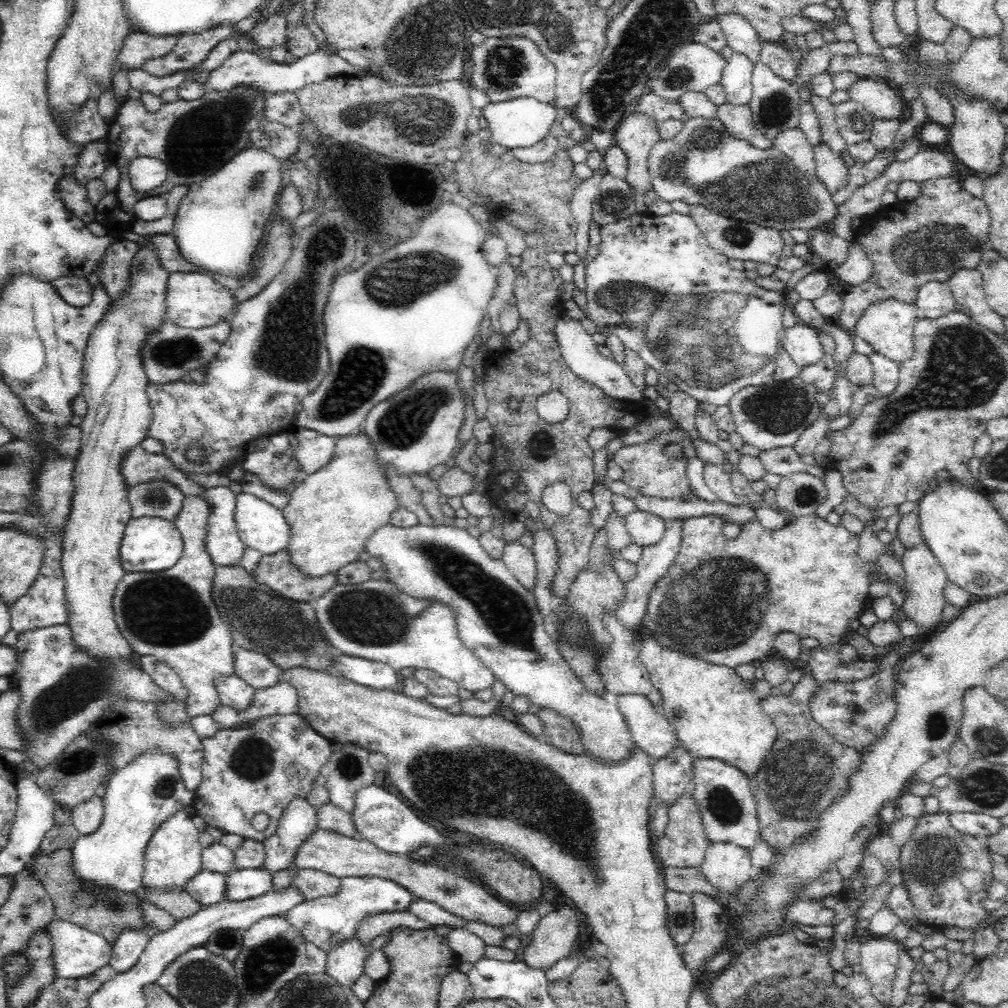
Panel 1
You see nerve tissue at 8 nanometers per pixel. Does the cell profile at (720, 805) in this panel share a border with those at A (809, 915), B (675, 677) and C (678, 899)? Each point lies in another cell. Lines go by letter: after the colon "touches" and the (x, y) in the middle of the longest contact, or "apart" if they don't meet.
A: apart
B: touches (725, 763)
C: apart

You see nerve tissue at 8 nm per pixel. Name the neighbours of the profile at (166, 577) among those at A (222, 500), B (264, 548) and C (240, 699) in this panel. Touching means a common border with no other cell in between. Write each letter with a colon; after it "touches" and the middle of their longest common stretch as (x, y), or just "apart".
A: touches (204, 530)
B: apart
C: touches (213, 685)

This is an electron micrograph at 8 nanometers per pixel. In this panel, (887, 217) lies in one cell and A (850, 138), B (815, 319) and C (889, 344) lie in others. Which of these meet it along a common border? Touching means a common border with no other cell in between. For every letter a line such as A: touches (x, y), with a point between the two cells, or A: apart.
A: apart
B: touches (841, 330)
C: touches (880, 301)

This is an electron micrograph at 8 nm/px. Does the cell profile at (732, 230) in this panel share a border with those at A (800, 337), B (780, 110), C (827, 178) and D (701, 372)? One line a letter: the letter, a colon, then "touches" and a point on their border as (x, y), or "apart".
A: apart
B: apart
C: apart
D: touches (705, 238)

